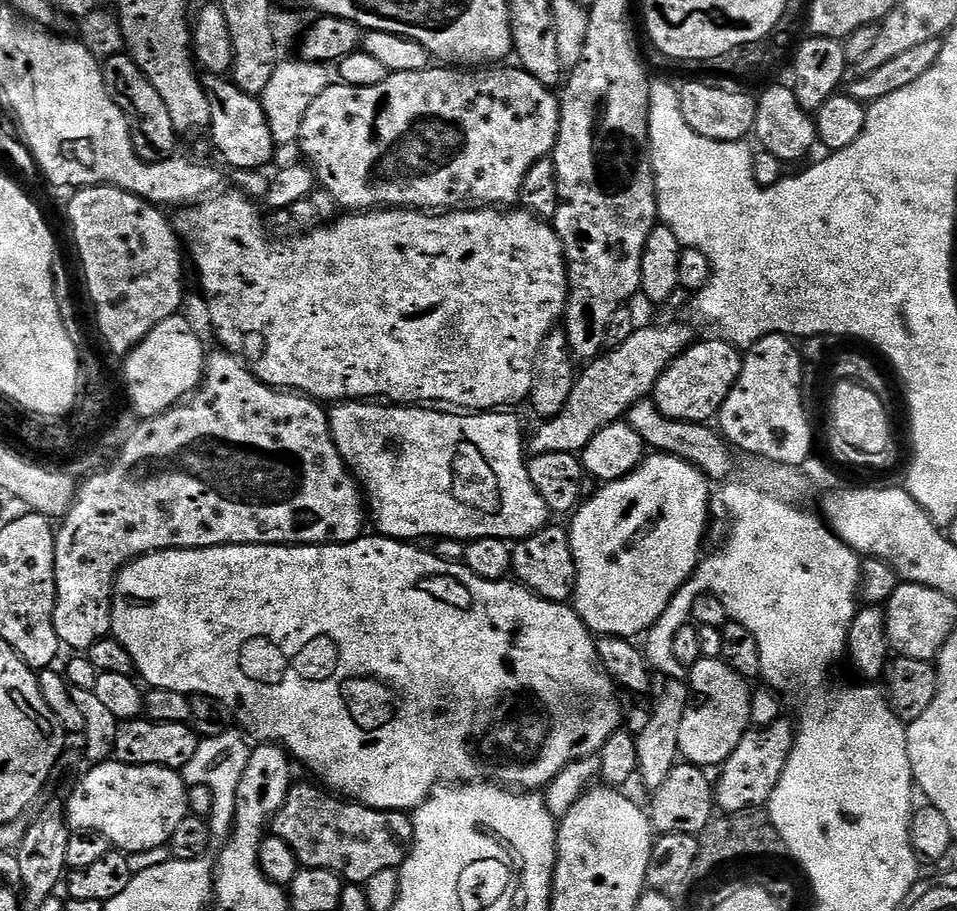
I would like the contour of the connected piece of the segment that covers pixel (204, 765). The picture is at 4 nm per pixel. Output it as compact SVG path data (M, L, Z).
M236 730L201 739L198 750L194 750L194 758L190 758L188 765L182 769L185 784L209 787L210 793L213 794L212 815L207 818L207 822L212 831L213 841L216 842L227 841L232 835L232 826L236 822L238 782L242 782L242 773L246 771L250 751L250 744L247 742L249 743Z

